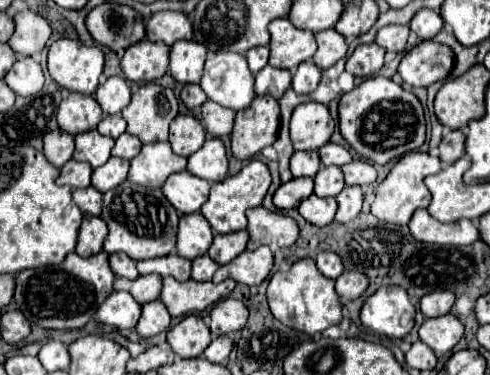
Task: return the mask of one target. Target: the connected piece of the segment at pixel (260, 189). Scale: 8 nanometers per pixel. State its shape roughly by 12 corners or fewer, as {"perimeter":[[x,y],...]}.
{"perimeter":[[262,160],[212,184],[202,206],[218,234],[246,230],[244,212],[270,188]]}

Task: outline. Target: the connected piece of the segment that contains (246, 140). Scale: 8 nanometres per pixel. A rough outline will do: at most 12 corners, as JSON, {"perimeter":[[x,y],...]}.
{"perimeter":[[256,96],[238,112],[232,154],[250,160],[274,144],[280,106]]}

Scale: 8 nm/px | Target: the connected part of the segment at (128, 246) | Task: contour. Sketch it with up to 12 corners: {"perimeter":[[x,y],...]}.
{"perimeter":[[160,188],[104,194],[108,254],[174,252],[180,216]]}

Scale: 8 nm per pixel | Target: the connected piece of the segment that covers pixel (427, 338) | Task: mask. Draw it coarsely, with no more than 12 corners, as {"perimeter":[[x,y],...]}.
{"perimeter":[[454,314],[428,318],[420,340],[438,356],[450,352],[464,336]]}

